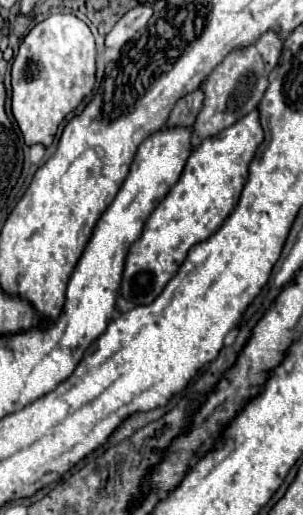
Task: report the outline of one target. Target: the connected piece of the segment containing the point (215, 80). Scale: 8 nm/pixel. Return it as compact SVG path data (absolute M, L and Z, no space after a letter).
M270 29L264 35L260 35L256 43L248 47L236 47L224 57L224 61L204 81L206 99L202 113L194 123L194 137L192 137L194 147L200 145L206 137L212 137L218 131L238 123L242 117L246 117L250 111L258 107L260 99L268 89L268 75L278 65L280 53L282 53L282 35Z

